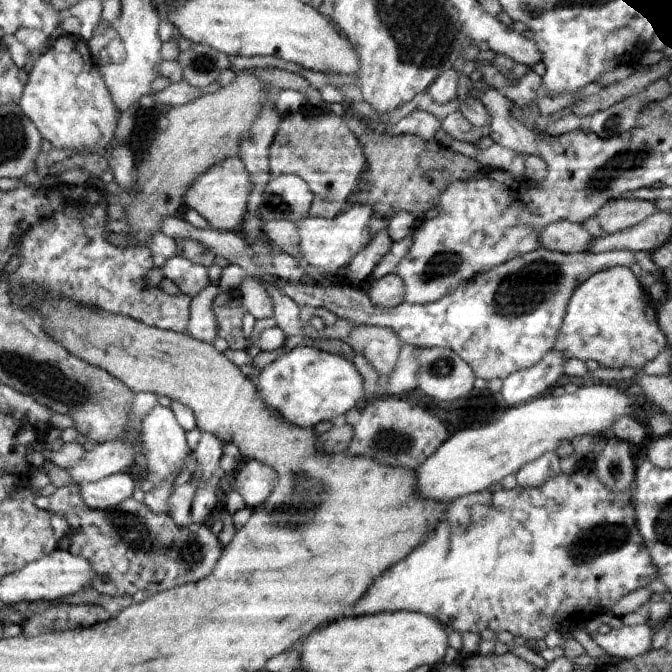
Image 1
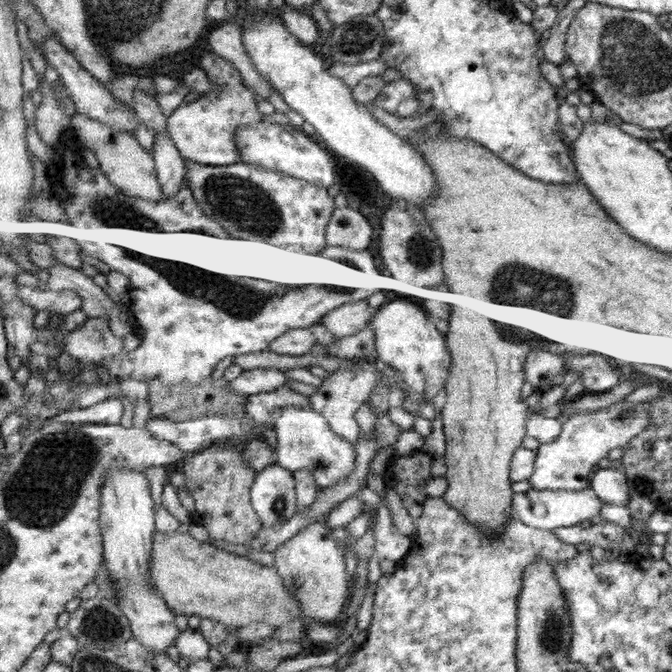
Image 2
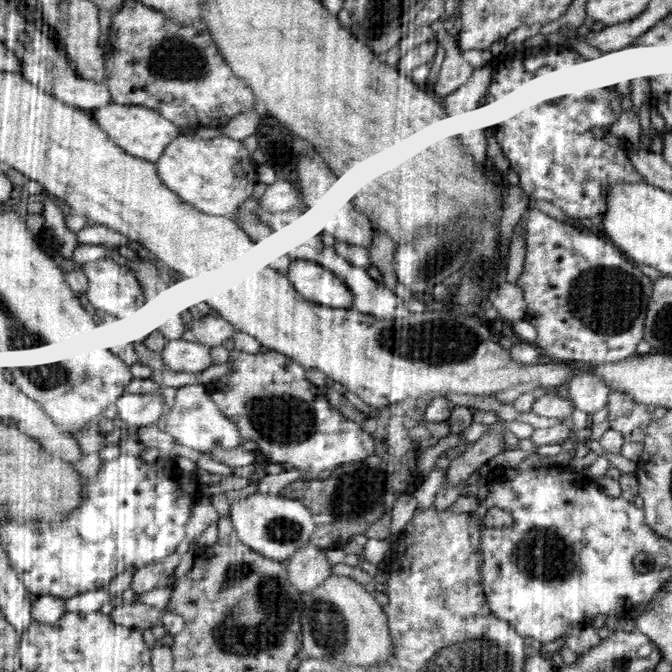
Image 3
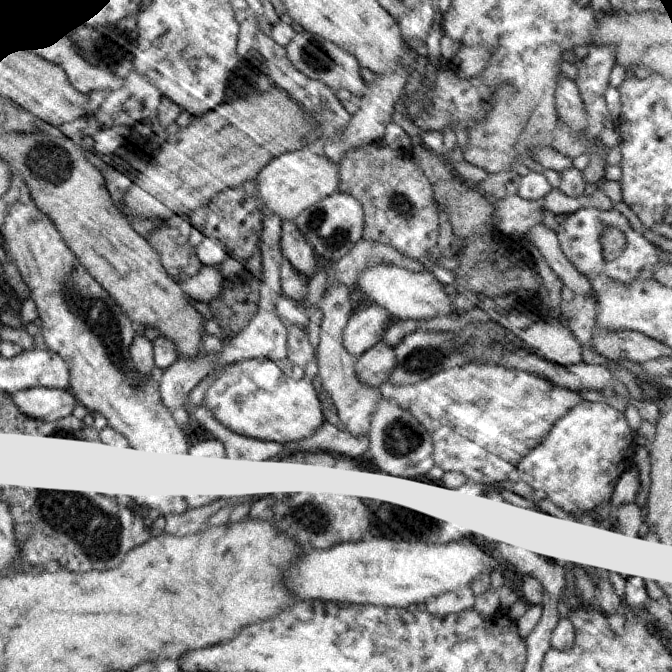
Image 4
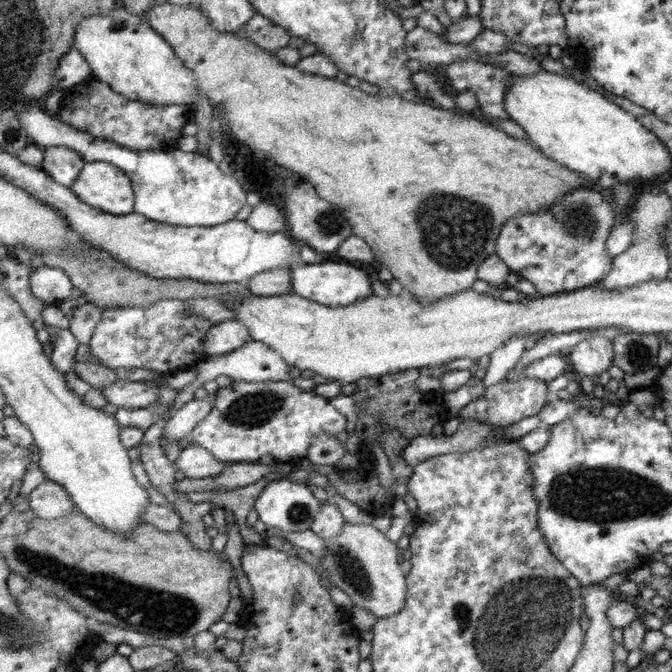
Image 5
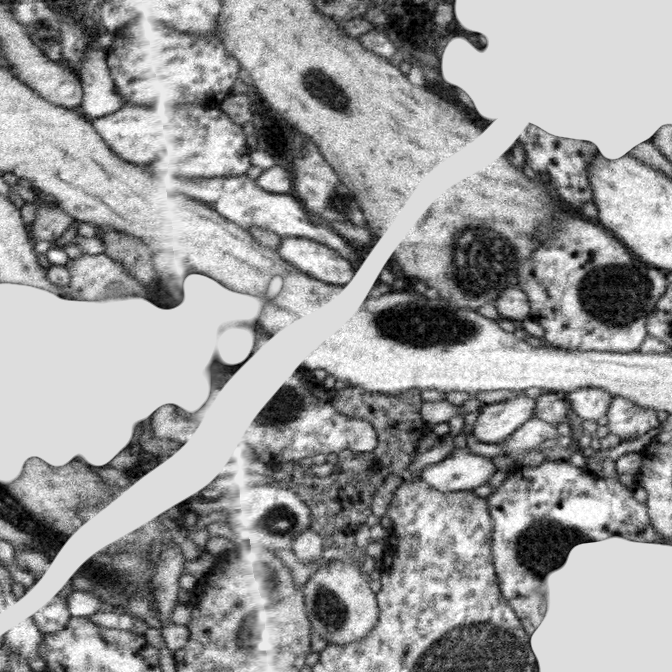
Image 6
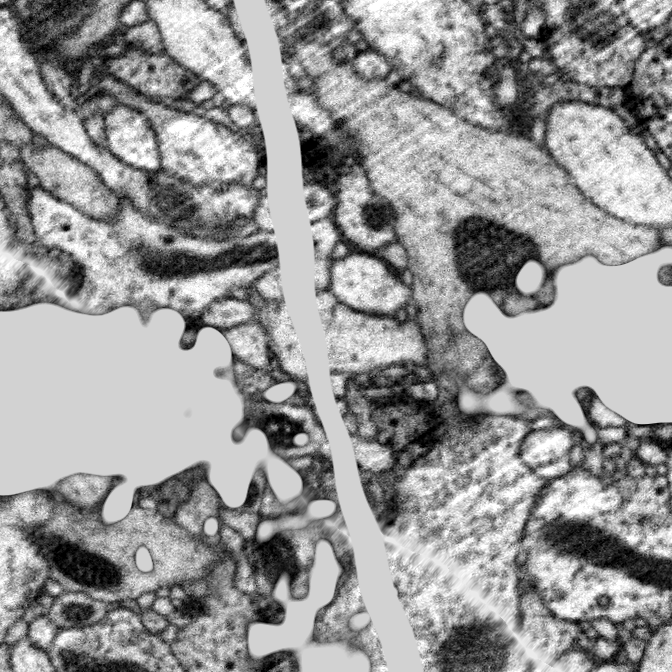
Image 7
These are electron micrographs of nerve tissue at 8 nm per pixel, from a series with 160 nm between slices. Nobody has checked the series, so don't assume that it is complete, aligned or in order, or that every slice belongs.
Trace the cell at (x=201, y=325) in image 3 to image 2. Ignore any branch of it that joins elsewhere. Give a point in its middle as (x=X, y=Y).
(x=297, y=342)

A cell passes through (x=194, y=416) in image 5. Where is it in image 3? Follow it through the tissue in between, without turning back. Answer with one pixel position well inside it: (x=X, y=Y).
(x=139, y=410)

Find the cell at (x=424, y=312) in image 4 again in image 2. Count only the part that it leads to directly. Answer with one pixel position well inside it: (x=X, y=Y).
(x=304, y=440)

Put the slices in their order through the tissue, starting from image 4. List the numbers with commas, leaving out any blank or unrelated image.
4, 1, 2, 7, 5, 6, 3

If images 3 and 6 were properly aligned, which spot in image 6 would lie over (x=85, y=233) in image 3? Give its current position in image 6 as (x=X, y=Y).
(x=75, y=235)

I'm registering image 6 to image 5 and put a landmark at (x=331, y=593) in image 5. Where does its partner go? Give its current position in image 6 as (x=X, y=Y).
(x=289, y=598)

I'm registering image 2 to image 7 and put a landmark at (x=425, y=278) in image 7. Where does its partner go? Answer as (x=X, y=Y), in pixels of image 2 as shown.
(x=453, y=321)

